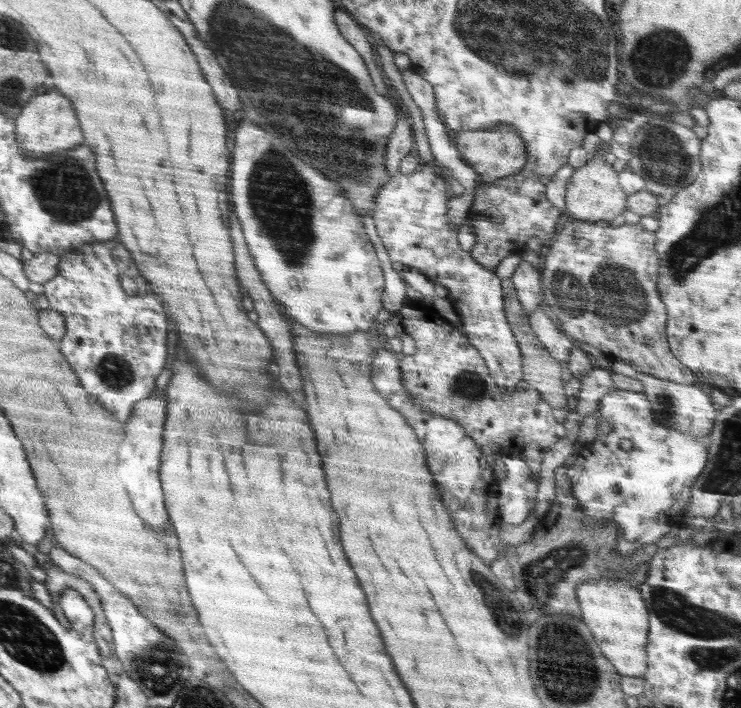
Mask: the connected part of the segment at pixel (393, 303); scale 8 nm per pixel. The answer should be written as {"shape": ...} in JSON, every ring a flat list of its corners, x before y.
{"shape":[[370,214,364,216,364,226,366,226,366,232,368,232,372,244,374,244,376,254,378,254,378,260,380,260,380,264,382,264,383,277,385,280,383,308,388,310,390,314,392,314,392,311,399,312,399,310,404,307,404,302,408,298,408,284,403,280,402,273,396,272,392,269,393,260,389,257,384,243,380,242,380,236,376,234,374,220,370,218]]}

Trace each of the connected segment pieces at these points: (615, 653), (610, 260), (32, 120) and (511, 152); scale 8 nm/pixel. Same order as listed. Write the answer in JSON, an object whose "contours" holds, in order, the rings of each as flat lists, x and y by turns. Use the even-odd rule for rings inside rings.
{"contours":[[[596,579,578,585,576,596,579,614,594,634,602,654,621,675,642,677,647,668,649,614,639,589,620,580]],[[583,220,568,222,558,228,551,244,541,255,542,299,560,320,562,330,576,342,599,348,605,355,624,360,639,372,684,385,696,384,694,373,669,349,666,338,666,307,658,293,660,255,654,249,656,235,639,223,600,228]],[[55,87,45,93,37,93,14,119,16,141,23,154,31,158,45,158,54,152,72,150,84,144,82,129,68,97,62,95]],[[498,123,492,129,460,131,456,136,456,147,463,160,480,175,482,184,492,184,498,179,520,172,527,164,528,154,524,139,510,123]]]}

